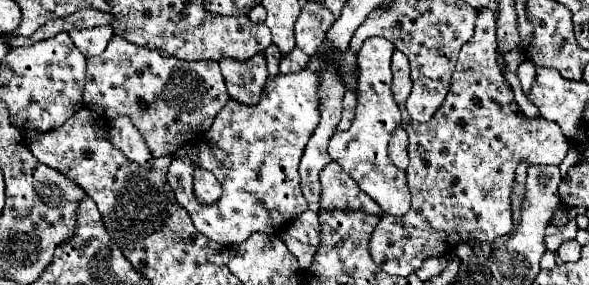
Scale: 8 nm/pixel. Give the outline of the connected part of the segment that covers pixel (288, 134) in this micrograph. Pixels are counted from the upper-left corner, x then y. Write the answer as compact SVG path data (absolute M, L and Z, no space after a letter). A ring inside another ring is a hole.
M312 56L310 64L298 74L286 74L268 78L262 98L256 106L244 106L236 100L230 100L220 114L216 114L212 128L204 134L202 146L210 152L196 150L196 164L210 170L222 184L222 198L198 210L200 206L192 194L192 174L194 160L174 158L168 170L168 184L172 186L176 200L190 214L196 230L206 238L230 246L244 242L254 232L276 234L292 218L308 210L308 202L300 190L298 162L302 150L316 130L320 120L318 110L318 72L320 62Z

